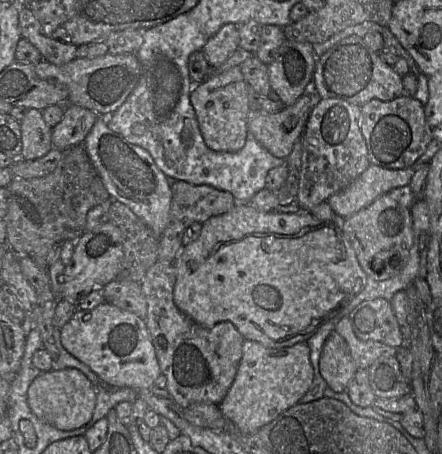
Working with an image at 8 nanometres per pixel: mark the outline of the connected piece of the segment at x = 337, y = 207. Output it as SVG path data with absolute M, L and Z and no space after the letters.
M369 166L347 188L332 195L327 203L339 218L351 217L391 190L409 186L414 173L413 167L386 169Z

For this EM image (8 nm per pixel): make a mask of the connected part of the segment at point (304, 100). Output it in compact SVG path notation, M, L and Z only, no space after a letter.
M305 93L293 105L275 113L249 111L247 119L248 133L273 156L286 159L292 152L294 144L301 139L315 101L316 97L313 93Z

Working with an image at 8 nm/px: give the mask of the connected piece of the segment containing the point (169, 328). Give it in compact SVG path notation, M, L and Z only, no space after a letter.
M156 261L140 282L147 302L144 321L167 380L165 389L182 408L200 402L219 405L235 379L245 339L230 322L204 327L181 312L173 300L175 280L174 263Z

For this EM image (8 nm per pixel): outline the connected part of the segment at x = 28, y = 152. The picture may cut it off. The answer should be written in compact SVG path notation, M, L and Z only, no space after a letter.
M28 109L20 121L22 160L34 160L46 155L52 148L52 128L49 127L42 116L42 111Z

